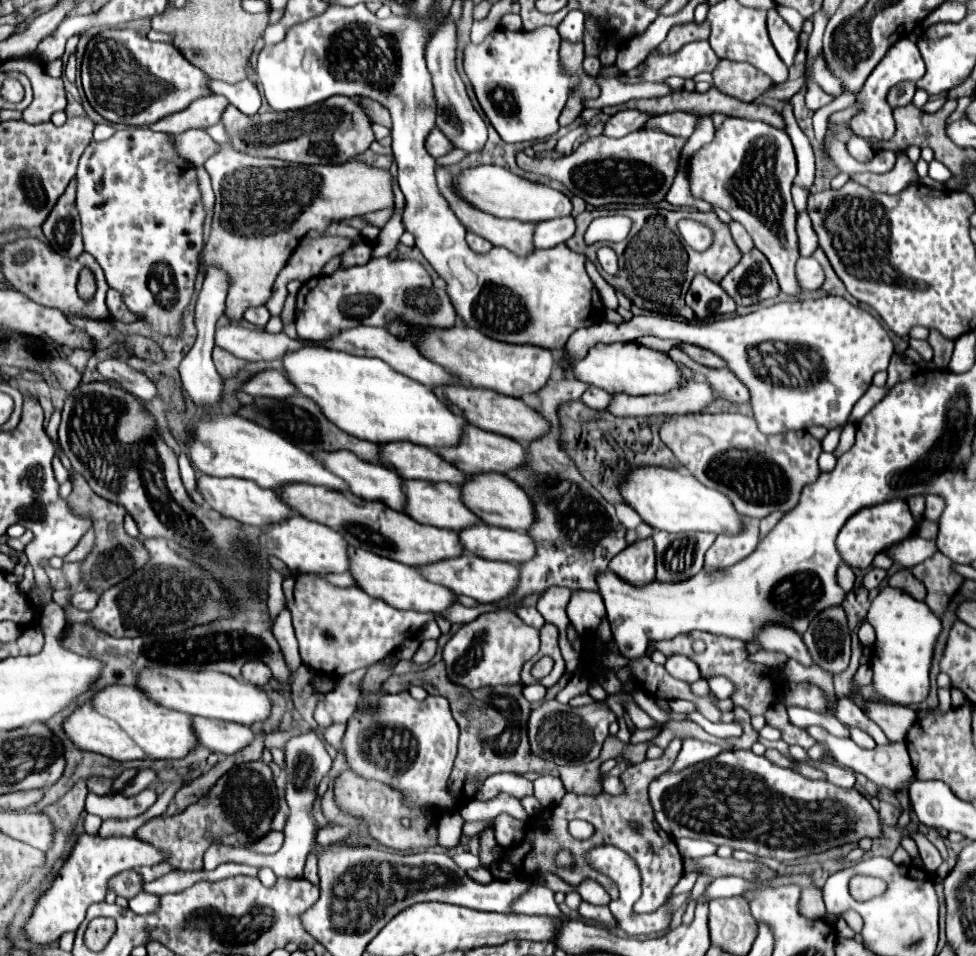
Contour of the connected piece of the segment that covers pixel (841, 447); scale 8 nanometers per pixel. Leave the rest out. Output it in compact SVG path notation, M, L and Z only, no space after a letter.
M848 422L848 424L844 424L844 428L842 428L842 434L840 434L840 444L838 444L838 448L836 448L836 456L840 456L844 450L848 450L852 444L854 444L854 424L852 422Z

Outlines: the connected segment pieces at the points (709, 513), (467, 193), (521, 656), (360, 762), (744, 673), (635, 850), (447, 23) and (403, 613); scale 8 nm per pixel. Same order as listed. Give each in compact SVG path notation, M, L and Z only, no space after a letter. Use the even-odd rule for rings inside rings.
M638 468L628 476L624 500L654 530L666 532L714 532L724 536L740 534L746 528L744 516L736 512L732 500L718 490L706 488L696 476L668 468Z
M500 166L468 168L460 174L456 174L456 182L458 182L458 192L464 196L464 200L474 204L482 212L488 212L498 218L516 218L520 222L536 224L542 220L564 218L564 216L572 214L572 202L568 200L568 196L564 196L562 192L548 188L544 184L536 184L536 182L518 178L516 174L512 174L510 170L500 168Z
M508 610L480 614L474 622L464 624L444 646L442 658L446 662L448 678L468 690L484 686L524 686L520 672L522 666L538 652L540 632L524 624Z
M408 692L382 696L376 714L356 712L342 740L346 762L356 774L402 790L408 806L432 804L438 808L454 806L448 780L458 752L456 746L458 724L452 718L448 700L444 696L428 696L418 702Z
M692 632L692 634L680 634L676 636L672 642L666 640L666 642L656 642L658 650L662 650L666 656L668 654L686 654L686 656L692 656L692 660L696 660L696 664L700 666L700 672L702 672L702 678L710 678L714 674L722 674L726 678L730 678L734 684L736 684L736 692L732 694L732 700L736 706L742 706L744 710L748 710L750 716L756 716L756 714L764 714L772 702L772 694L780 688L778 682L774 682L772 678L772 670L766 668L766 666L758 666L754 662L748 662L746 660L746 644L740 642L740 640L732 640L732 638L724 638L724 636L716 636L716 634L706 634L706 632ZM696 640L702 640L706 644L706 650L696 654L692 650L692 644Z
M674 738L660 758L644 760L640 764L626 768L626 772L620 778L626 786L626 794L622 794L622 796L610 796L610 794L578 796L574 792L568 792L558 806L544 810L540 816L536 816L532 820L532 828L526 832L526 838L524 838L524 842L528 842L528 850L510 850L508 848L504 854L504 860L508 860L516 868L516 872L526 872L528 876L536 874L536 870L540 870L540 868L548 868L548 870L556 872L562 880L566 880L570 886L578 886L582 880L592 878L598 884L602 884L608 890L608 894L614 898L616 886L606 876L600 876L596 870L592 870L584 862L586 850L596 848L600 844L612 844L612 846L624 850L626 854L630 854L636 860L640 874L642 874L642 896L634 904L634 912L640 912L640 914L654 912L668 900L672 888L682 878L684 870L682 870L682 856L680 856L676 844L672 842L670 836L666 836L660 830L660 826L654 820L654 810L652 810L652 804L648 798L648 786L652 780L656 780L660 774L664 774L668 770L668 764L672 764L672 760L676 760L676 756L680 752L680 744L682 744L682 740ZM574 818L588 820L590 824L594 824L594 828L596 828L594 836L588 840L572 838L572 834L568 832L568 822ZM560 850L568 850L572 854L572 858L574 858L572 866L568 866L568 868L556 866L556 856ZM548 856L554 856L554 864L546 862Z
M448 18L436 28L432 40L428 42L428 54L426 54L428 70L432 74L434 92L436 92L436 100L438 100L436 126L452 140L452 144L456 148L462 148L462 150L472 154L472 152L478 152L484 146L484 142L488 138L488 132L486 132L484 120L474 110L474 106L472 106L472 102L466 94L464 82L460 80L460 76L456 72L454 58L456 58L456 28L454 28L454 22Z
M292 574L284 578L282 586L304 664L330 676L344 676L352 670L372 666L400 648L404 640L416 636L432 618L414 610L396 610L358 586L340 588L316 574Z

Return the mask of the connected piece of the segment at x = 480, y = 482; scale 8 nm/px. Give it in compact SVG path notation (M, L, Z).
M472 476L472 484L464 484L462 492L464 492L464 498L468 500L468 506L488 526L528 532L536 522L536 508L532 498L520 484L516 484L508 476Z

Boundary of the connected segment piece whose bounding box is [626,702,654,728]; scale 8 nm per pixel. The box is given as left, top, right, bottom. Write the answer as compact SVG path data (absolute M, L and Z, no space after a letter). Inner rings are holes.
M630 702L630 704L626 704L626 710L628 710L628 714L630 714L636 728L650 728L654 724L654 720L638 704Z

